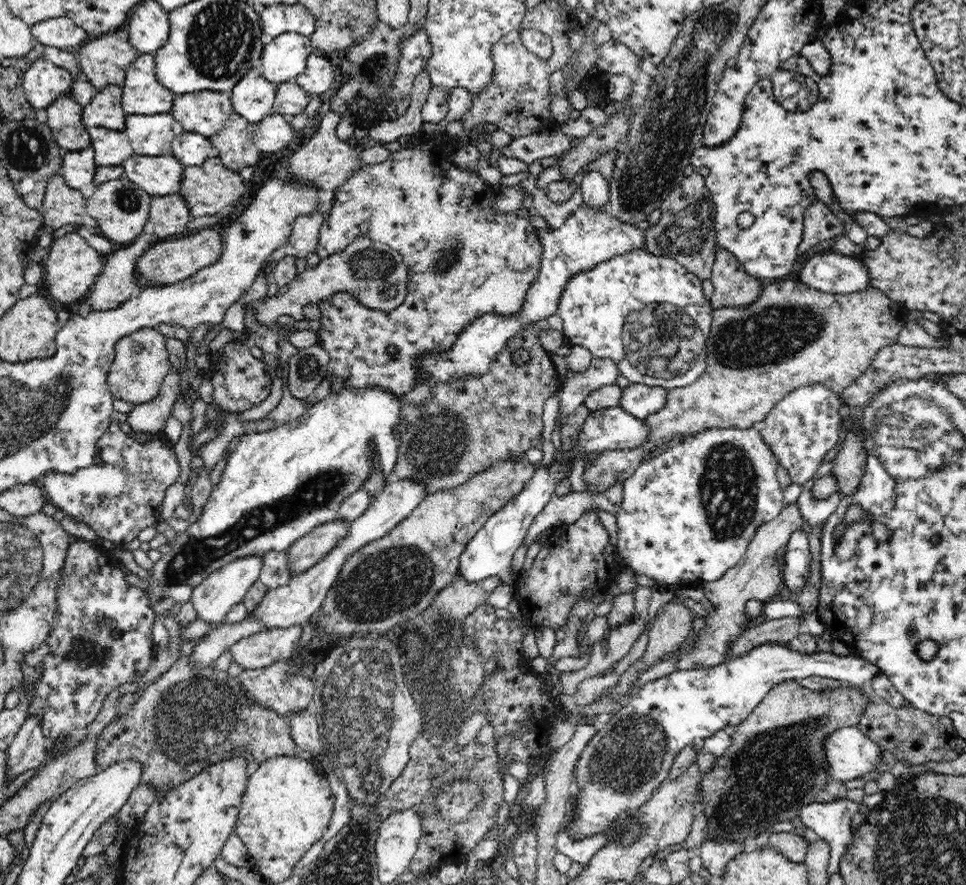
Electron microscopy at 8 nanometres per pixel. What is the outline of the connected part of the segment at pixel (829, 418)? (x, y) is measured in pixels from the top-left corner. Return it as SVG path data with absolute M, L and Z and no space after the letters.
M816 383L789 392L766 414L760 435L764 439L764 445L768 445L774 453L776 464L787 469L791 482L804 485L810 480L826 453L838 442L838 408L843 403L840 393L830 391L822 383Z

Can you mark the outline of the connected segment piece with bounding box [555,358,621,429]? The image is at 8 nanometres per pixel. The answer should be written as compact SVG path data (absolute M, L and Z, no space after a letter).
M593 358L588 370L578 374L570 372L559 392L559 415L556 418L556 429L561 428L565 418L586 400L590 392L602 386L616 385L616 378L621 376L616 363L610 360Z

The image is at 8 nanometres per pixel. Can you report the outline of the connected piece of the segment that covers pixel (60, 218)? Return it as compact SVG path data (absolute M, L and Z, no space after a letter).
M54 175L46 184L42 209L44 225L54 230L69 224L96 227L98 222L88 215L86 202L80 189L68 186L62 175Z

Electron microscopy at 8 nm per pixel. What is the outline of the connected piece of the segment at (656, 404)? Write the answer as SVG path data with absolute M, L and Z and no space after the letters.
M629 383L622 387L618 406L637 419L644 419L662 410L662 406L666 404L666 394L668 394L666 388Z

